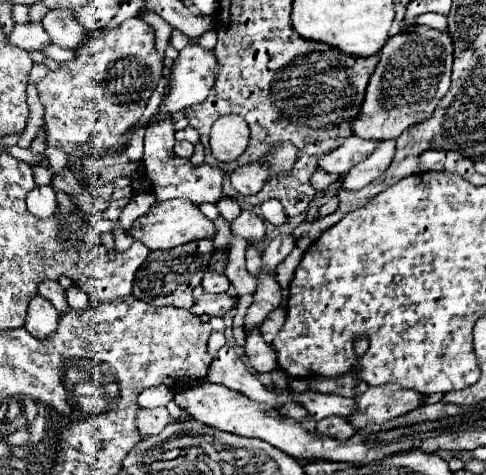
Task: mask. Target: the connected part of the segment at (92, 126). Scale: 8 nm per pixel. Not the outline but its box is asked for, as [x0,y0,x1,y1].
[36,17,162,155]

